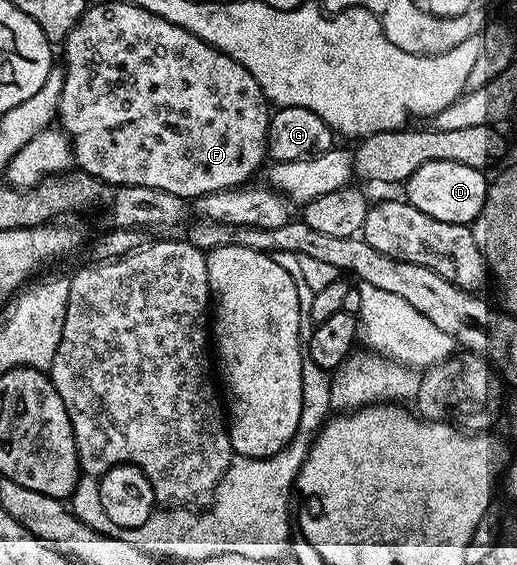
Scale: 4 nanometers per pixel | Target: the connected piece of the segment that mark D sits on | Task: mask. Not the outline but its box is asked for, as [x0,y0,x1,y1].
[404,162,488,226]

